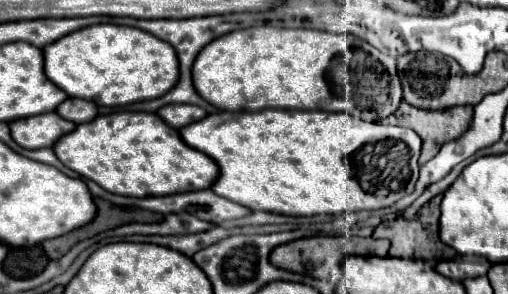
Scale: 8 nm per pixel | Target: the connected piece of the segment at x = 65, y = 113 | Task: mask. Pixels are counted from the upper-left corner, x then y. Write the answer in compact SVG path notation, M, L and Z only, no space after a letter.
M66 99L62 105L58 105L56 113L76 125L80 123L88 123L92 119L98 117L98 107L92 101L84 101L84 99Z

